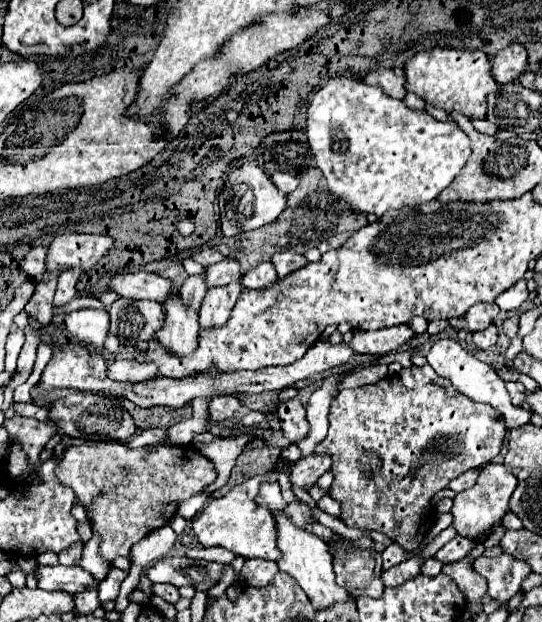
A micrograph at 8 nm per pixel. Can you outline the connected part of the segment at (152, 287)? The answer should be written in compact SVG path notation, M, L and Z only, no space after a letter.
M144 270L116 274L110 282L110 288L120 296L132 300L156 300L160 304L166 302L170 296L174 296L174 284L170 278L144 272Z

